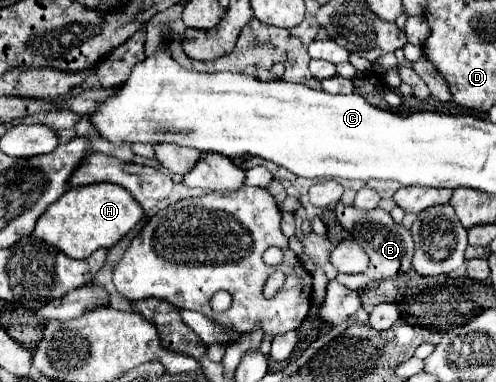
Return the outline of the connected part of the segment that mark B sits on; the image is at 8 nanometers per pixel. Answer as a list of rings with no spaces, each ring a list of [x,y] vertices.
[[[342,202],[336,204],[334,208],[336,220],[342,228],[346,228],[356,242],[360,242],[360,246],[366,250],[366,254],[370,256],[370,264],[368,270],[362,274],[338,274],[338,282],[342,282],[344,286],[352,288],[352,290],[360,290],[362,286],[370,284],[370,282],[378,282],[384,278],[394,278],[400,274],[406,274],[412,268],[412,256],[414,256],[414,240],[410,236],[410,230],[400,226],[398,222],[392,220],[392,216],[382,210],[382,208],[374,208],[374,210],[358,210],[356,206],[346,206]]]

